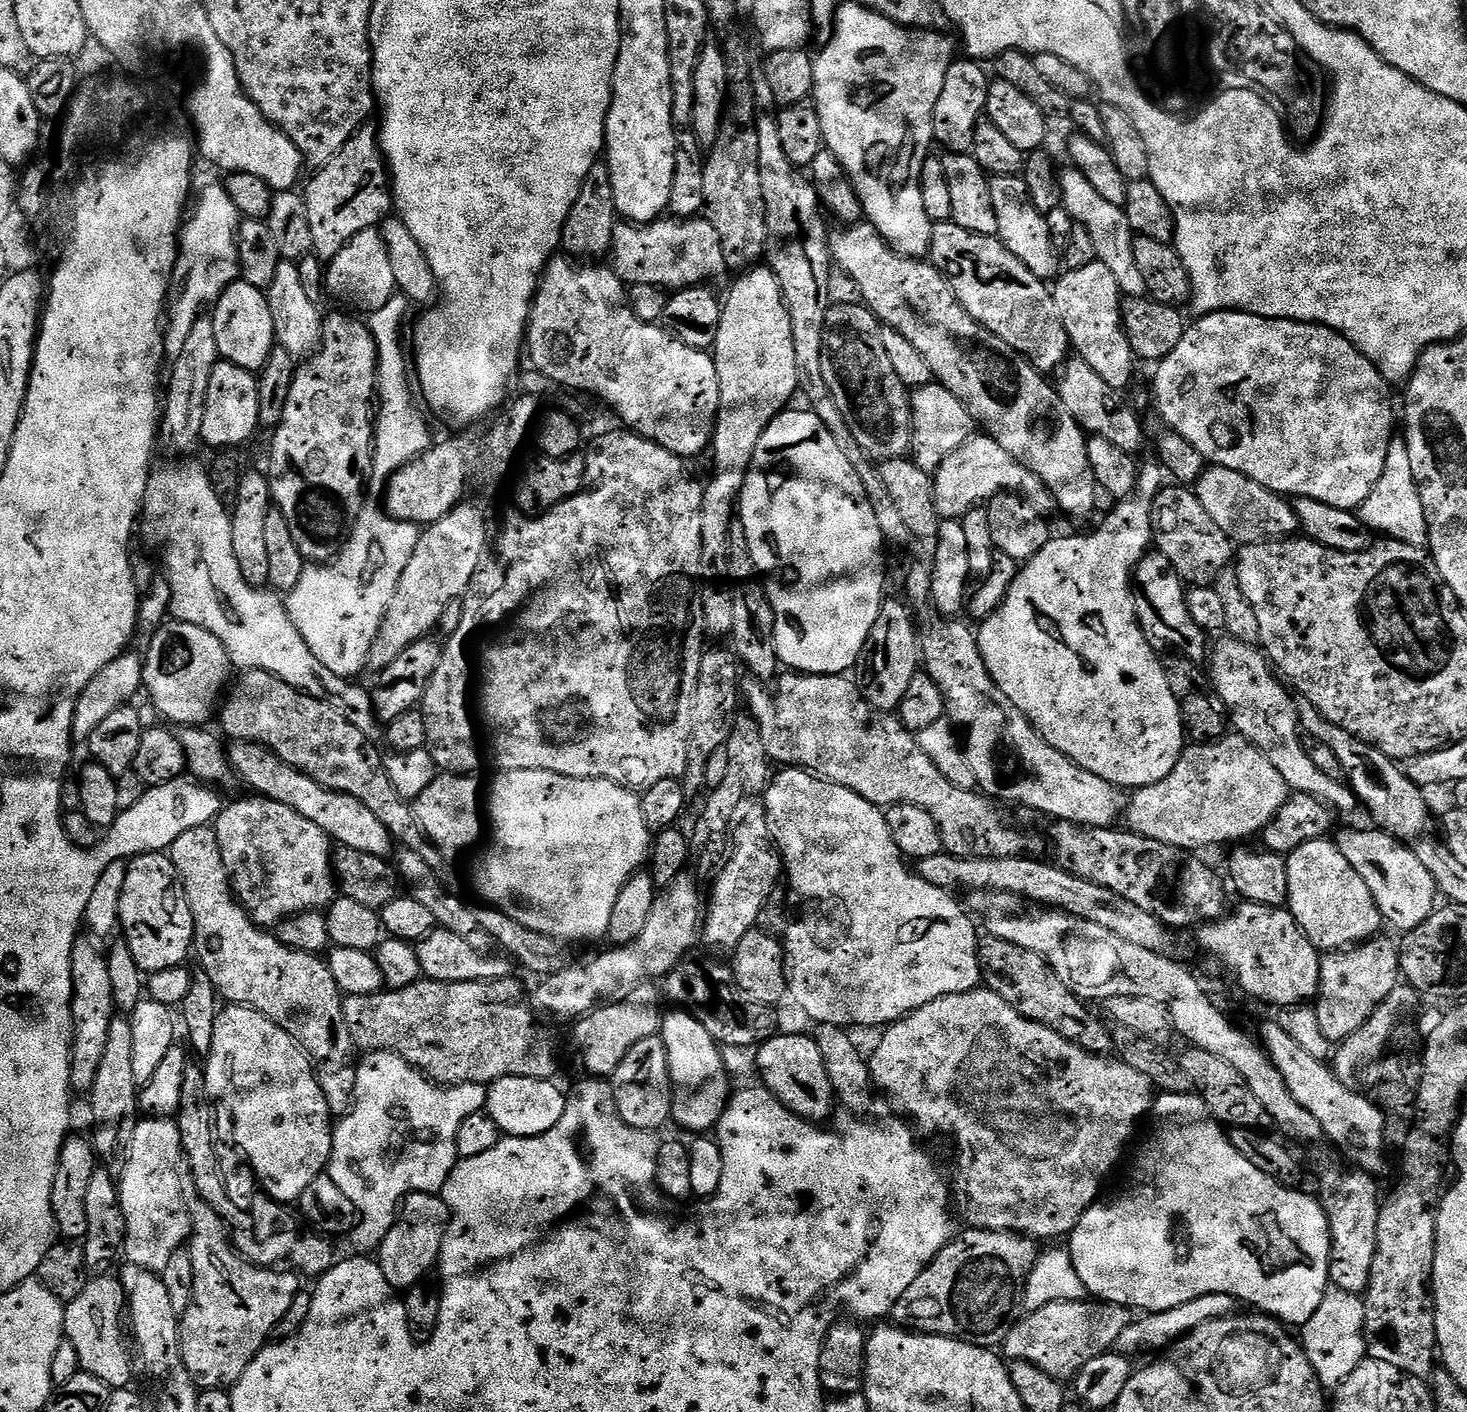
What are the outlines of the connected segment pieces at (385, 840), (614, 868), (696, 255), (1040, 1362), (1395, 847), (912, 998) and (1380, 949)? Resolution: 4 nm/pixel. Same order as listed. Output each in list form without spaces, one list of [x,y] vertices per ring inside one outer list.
[[[236,742],[231,747],[227,749],[226,755],[232,763],[233,773],[239,779],[241,776],[252,787],[249,789],[255,795],[282,802],[282,806],[290,806],[290,810],[298,810],[302,818],[314,822],[314,826],[318,826],[318,830],[327,834],[329,841],[335,842],[339,847],[385,858],[393,855],[392,835],[386,830],[386,826],[382,826],[382,822],[378,822],[377,816],[367,806],[362,806],[362,802],[358,802],[358,798],[350,798],[350,794],[322,787],[318,782],[314,782],[314,778],[291,768],[289,764],[284,764],[258,744]]]
[[[417,750],[415,752],[405,752],[393,755],[392,765],[387,765],[386,771],[389,779],[392,780],[394,790],[405,802],[412,802],[415,796],[414,811],[416,823],[420,825],[425,836],[449,858],[455,856],[468,856],[468,872],[472,875],[472,880],[476,883],[476,888],[480,891],[479,899],[492,905],[492,907],[510,914],[514,922],[522,922],[530,930],[538,930],[538,934],[552,936],[561,942],[568,940],[596,940],[607,937],[610,926],[610,913],[614,910],[614,902],[618,894],[622,891],[622,886],[635,872],[641,871],[645,867],[652,850],[653,833],[648,831],[646,818],[642,818],[642,806],[640,796],[633,789],[624,788],[621,784],[615,784],[609,780],[583,780],[582,778],[570,778],[562,774],[554,774],[550,770],[514,770],[513,772],[500,772],[492,781],[488,788],[482,781],[476,780],[472,774],[440,774],[437,780],[432,780],[438,775],[435,762],[430,758],[428,752]]]
[[[661,218],[651,224],[617,223],[610,264],[626,286],[649,284],[665,290],[695,288],[726,272],[718,230],[706,218]]]
[[[1088,1298],[1050,1302],[1048,1306],[1021,1315],[1010,1334],[1006,1334],[1002,1352],[1009,1361],[1033,1363],[1053,1379],[1068,1382],[1090,1362],[1090,1358],[1113,1351],[1119,1345],[1116,1343],[1120,1335],[1129,1331],[1133,1320],[1133,1313],[1120,1304],[1093,1302]]]
[[[1338,828],[1334,834],[1334,843],[1350,866],[1362,876],[1366,886],[1369,886],[1381,917],[1394,927],[1401,928],[1401,933],[1413,932],[1437,907],[1438,893],[1434,878],[1430,878],[1430,870],[1426,870],[1426,866],[1418,862],[1407,844],[1383,829],[1369,829]]]
[[[784,768],[780,773],[769,779],[767,788],[762,793],[762,803],[768,829],[772,835],[772,843],[782,861],[783,871],[786,873],[786,880],[792,883],[792,888],[808,900],[804,904],[804,913],[797,918],[796,924],[787,925],[788,933],[782,936],[784,954],[787,967],[790,969],[788,992],[796,999],[796,1004],[809,1016],[816,1020],[817,1025],[857,1024],[860,1028],[876,1028],[894,1024],[903,1020],[912,1012],[917,1012],[922,1006],[942,998],[946,994],[962,994],[981,983],[980,959],[978,958],[978,935],[976,928],[972,925],[970,917],[964,913],[964,908],[955,900],[953,893],[946,888],[930,886],[915,870],[906,863],[905,857],[900,855],[898,846],[890,834],[887,815],[875,804],[866,802],[854,790],[846,790],[837,784],[831,784],[828,780],[821,780],[802,768]]]
[[[1373,938],[1365,940],[1363,944],[1354,944],[1346,948],[1341,948],[1335,952],[1325,952],[1320,958],[1320,991],[1314,1001],[1318,1026],[1322,1026],[1322,1034],[1330,1042],[1339,1042],[1350,1038],[1358,1026],[1378,1010],[1378,1006],[1394,990],[1394,986],[1401,983],[1400,975],[1400,954],[1397,945],[1391,944],[1388,940]]]

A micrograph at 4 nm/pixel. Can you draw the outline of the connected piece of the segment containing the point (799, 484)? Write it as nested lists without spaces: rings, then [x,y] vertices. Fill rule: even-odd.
[[[785,410],[774,417],[770,426],[758,438],[758,446],[754,450],[754,458],[750,462],[745,484],[742,486],[738,503],[738,521],[745,527],[746,539],[749,542],[750,554],[753,555],[754,566],[762,577],[762,583],[768,593],[768,601],[776,615],[776,652],[780,655],[780,663],[785,669],[795,670],[800,674],[813,676],[838,676],[857,667],[857,660],[871,627],[878,619],[880,607],[886,599],[884,593],[884,549],[886,543],[883,534],[874,518],[874,509],[866,496],[862,479],[850,461],[841,453],[834,435],[811,410],[792,412]]]

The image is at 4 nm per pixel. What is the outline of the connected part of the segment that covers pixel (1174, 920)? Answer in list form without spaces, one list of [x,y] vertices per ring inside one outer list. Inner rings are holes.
[[[1058,820],[1051,826],[1053,828],[1050,829],[1049,832],[1046,832],[1046,836],[1050,841],[1051,847],[1052,844],[1056,847],[1056,852],[1060,855],[1060,857],[1058,857],[1059,863],[1063,865],[1063,867],[1067,868],[1068,871],[1073,872],[1076,876],[1086,878],[1098,886],[1106,886],[1106,890],[1114,890],[1114,894],[1118,894],[1122,898],[1127,898],[1129,902],[1134,902],[1134,906],[1142,906],[1142,910],[1146,910],[1146,914],[1154,914],[1154,918],[1158,918],[1162,923],[1167,924],[1168,927],[1173,930],[1181,930],[1180,928],[1190,928],[1192,926],[1194,928],[1205,922],[1218,920],[1221,916],[1225,915],[1226,909],[1229,907],[1228,900],[1224,897],[1224,888],[1226,892],[1225,881],[1223,879],[1220,881],[1219,878],[1216,877],[1215,870],[1212,869],[1210,865],[1203,864],[1203,862],[1196,857],[1199,855],[1193,854],[1187,848],[1170,846],[1166,842],[1158,842],[1154,838],[1139,836],[1137,832],[1131,830],[1123,830],[1124,832],[1119,832],[1119,827],[1116,826],[1110,828],[1085,828],[1079,824],[1071,824],[1069,820]]]

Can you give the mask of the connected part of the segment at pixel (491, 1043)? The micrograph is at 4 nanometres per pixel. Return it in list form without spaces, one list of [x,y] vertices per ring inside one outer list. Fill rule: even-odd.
[[[421,978],[405,988],[388,991],[381,990],[375,992],[372,996],[344,996],[342,1003],[344,1006],[344,1021],[348,1027],[348,1033],[353,1045],[359,1051],[361,1048],[361,1053],[386,1052],[389,1050],[397,1052],[406,1063],[411,1064],[413,1068],[423,1072],[429,1080],[441,1086],[455,1086],[457,1084],[483,1084],[489,1086],[496,1080],[506,1078],[507,1076],[552,1080],[556,1072],[556,1040],[542,1025],[536,1024],[535,1018],[537,1019],[537,1017],[527,1003],[524,1003],[524,1005],[516,1001],[522,999],[523,996],[525,999],[526,992],[520,989],[520,984],[516,981],[516,978],[483,980],[482,982],[438,982],[437,980]]]

